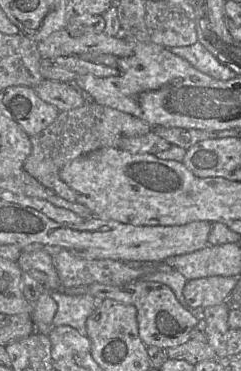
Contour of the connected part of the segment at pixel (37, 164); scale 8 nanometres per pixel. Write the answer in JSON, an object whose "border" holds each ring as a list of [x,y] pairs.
{"border":[[[95,101],[85,102],[81,107],[60,112],[52,124],[30,137],[32,149],[24,162],[23,169],[58,196],[81,204],[82,197],[61,180],[60,170],[75,158],[97,149],[119,148],[120,140],[124,136],[142,136],[152,130],[151,125],[131,114],[100,105]]]}

